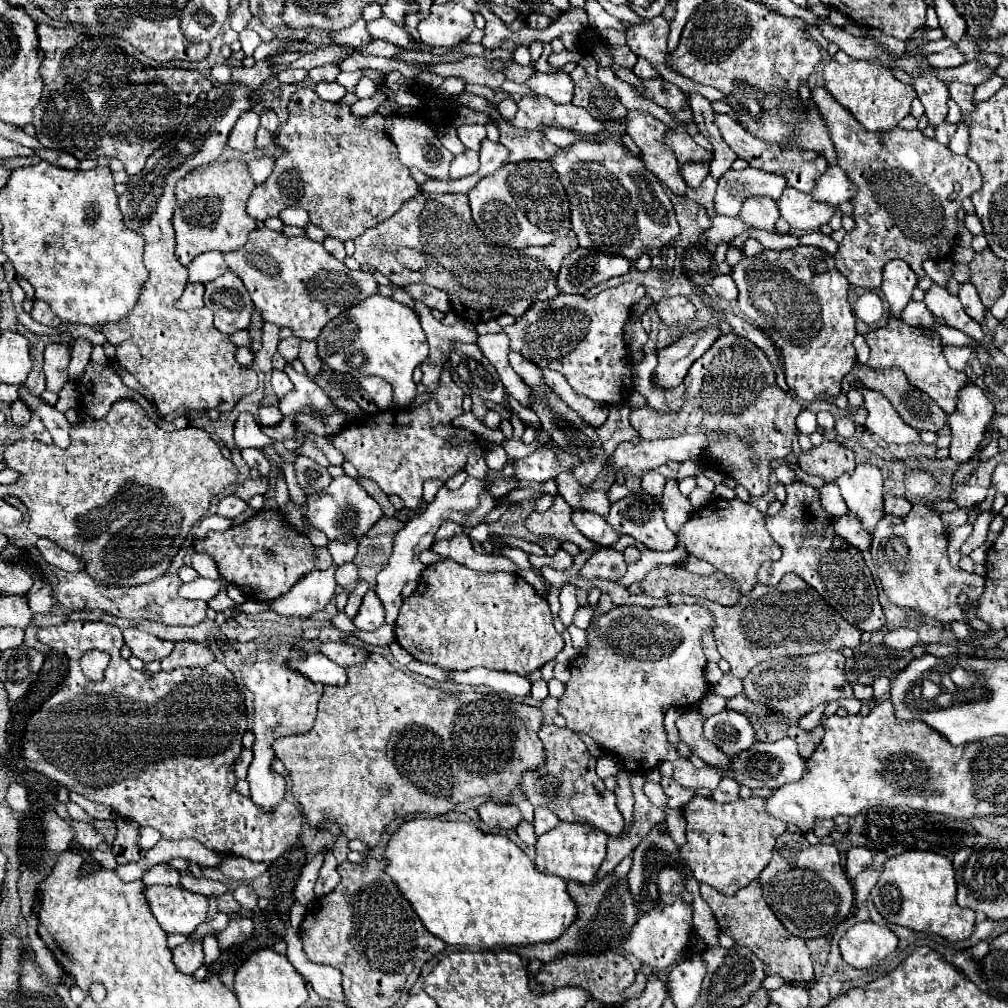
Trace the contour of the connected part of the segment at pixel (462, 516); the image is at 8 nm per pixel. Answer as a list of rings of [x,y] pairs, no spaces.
[[[468,476],[466,482],[458,488],[458,490],[448,490],[446,486],[440,488],[440,492],[436,494],[434,502],[430,502],[418,516],[414,516],[412,520],[408,520],[404,524],[404,528],[396,534],[394,540],[394,550],[392,550],[392,558],[388,562],[386,568],[380,570],[378,578],[376,578],[376,596],[380,598],[382,606],[384,606],[384,614],[386,614],[386,624],[394,624],[396,622],[396,614],[402,606],[402,586],[412,578],[412,580],[420,580],[422,568],[424,564],[418,560],[420,552],[430,548],[430,536],[436,534],[436,530],[440,528],[440,524],[444,520],[452,520],[460,526],[478,526],[480,522],[486,520],[486,516],[494,510],[496,506],[496,498],[490,494],[488,490],[488,480],[478,480]]]

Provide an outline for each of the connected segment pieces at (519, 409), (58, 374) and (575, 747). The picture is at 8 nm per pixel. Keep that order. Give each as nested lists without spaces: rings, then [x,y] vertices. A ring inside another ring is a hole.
[[[510,395],[508,396],[508,400],[509,400],[510,406],[518,413],[518,416],[520,417],[520,419],[522,419],[525,422],[533,424],[537,428],[541,428],[540,422],[538,420],[538,416],[536,416],[534,412],[520,405]]]
[[[48,344],[44,350],[44,376],[46,390],[60,392],[68,382],[68,364],[70,364],[70,348],[66,344]]]
[[[542,726],[540,740],[546,746],[546,762],[536,774],[524,774],[522,794],[534,806],[548,806],[564,822],[588,822],[608,836],[620,836],[624,830],[624,818],[616,808],[614,792],[608,792],[598,778],[594,766],[596,758],[588,752],[586,744],[576,732],[560,726]]]

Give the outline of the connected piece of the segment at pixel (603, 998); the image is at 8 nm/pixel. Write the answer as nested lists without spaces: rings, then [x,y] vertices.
[[[606,952],[596,956],[558,956],[554,962],[542,964],[540,972],[536,974],[536,982],[540,986],[578,986],[590,994],[592,1000],[600,1002],[602,1006],[621,1006],[624,1001],[624,991],[634,982],[634,968],[632,964],[618,952]]]

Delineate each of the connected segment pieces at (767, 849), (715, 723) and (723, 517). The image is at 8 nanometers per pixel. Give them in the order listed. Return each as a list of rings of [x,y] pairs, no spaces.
[[[694,796],[682,812],[688,832],[688,854],[684,854],[684,858],[694,864],[696,880],[706,882],[724,896],[736,894],[758,878],[772,858],[776,836],[788,828],[784,820],[766,812],[766,798],[754,796],[728,804],[720,804],[714,798]]]
[[[728,708],[706,720],[704,736],[728,756],[736,756],[756,742],[752,722],[744,714]]]
[[[712,500],[706,508],[692,514],[692,518],[678,532],[678,546],[684,546],[688,556],[708,560],[718,572],[728,574],[746,594],[756,584],[758,568],[768,560],[780,558],[780,548],[766,530],[766,516],[752,504],[734,500]]]

